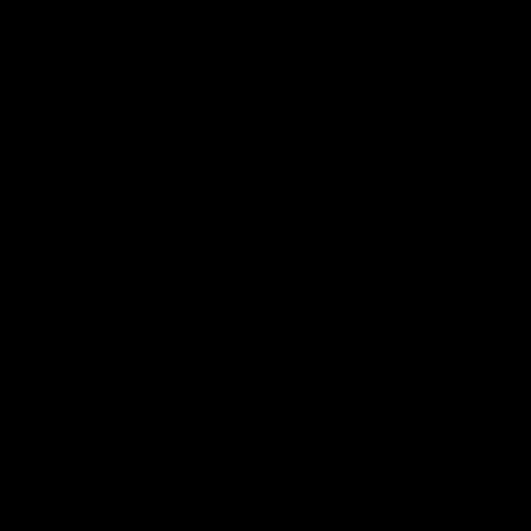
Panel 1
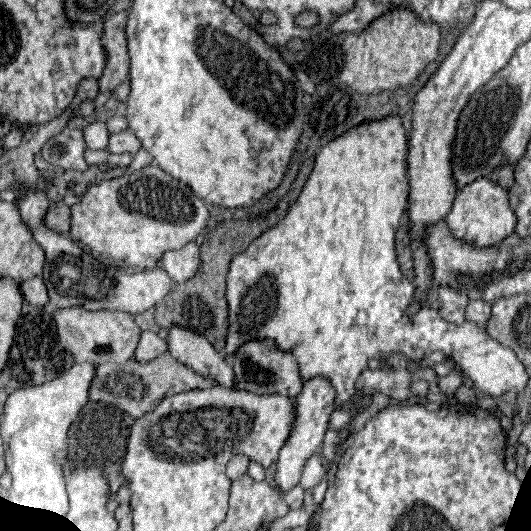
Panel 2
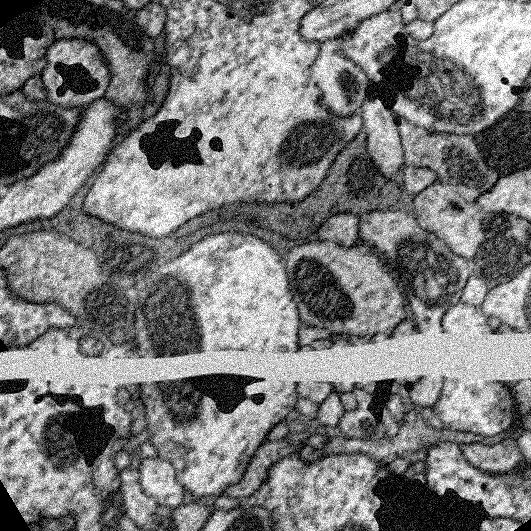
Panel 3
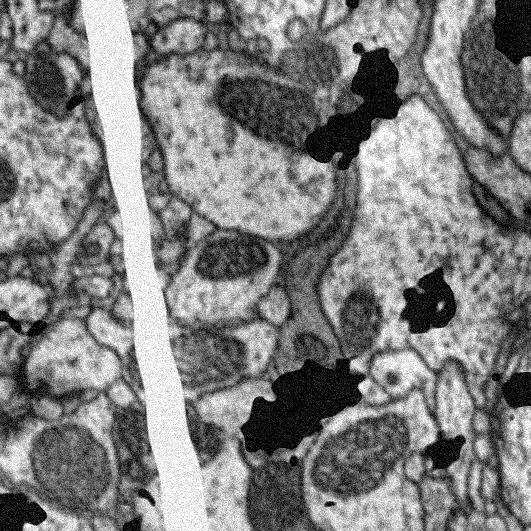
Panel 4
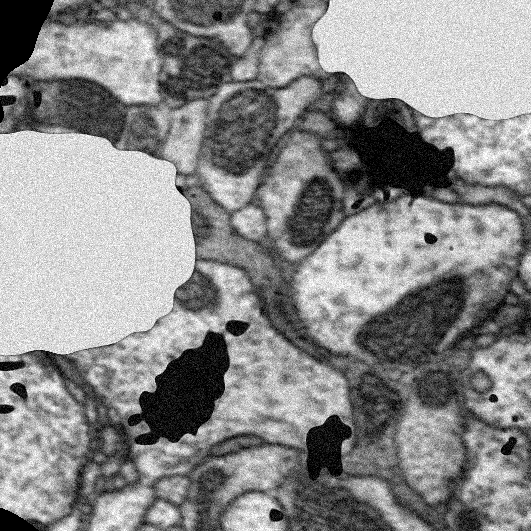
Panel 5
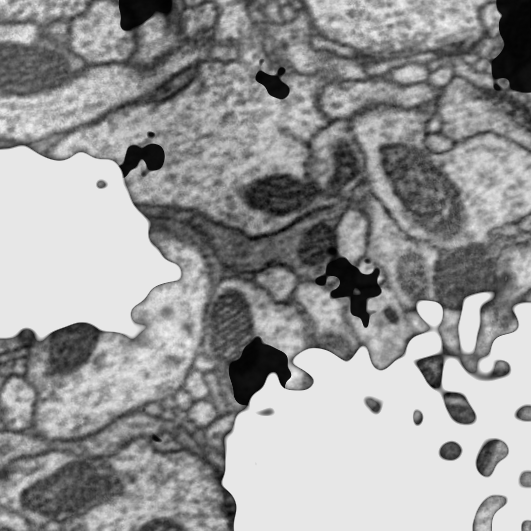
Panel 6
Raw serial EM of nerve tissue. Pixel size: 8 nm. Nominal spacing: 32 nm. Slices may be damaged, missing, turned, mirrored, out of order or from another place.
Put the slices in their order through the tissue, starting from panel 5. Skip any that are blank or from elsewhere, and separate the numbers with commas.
5, 4, 3, 2, 6

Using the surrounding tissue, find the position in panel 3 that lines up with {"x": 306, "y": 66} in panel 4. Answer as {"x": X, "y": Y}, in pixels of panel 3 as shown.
{"x": 116, "y": 317}

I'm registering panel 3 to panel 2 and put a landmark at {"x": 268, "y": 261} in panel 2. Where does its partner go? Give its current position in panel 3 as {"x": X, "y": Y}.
{"x": 271, "y": 177}

